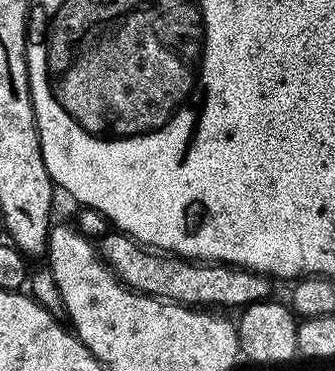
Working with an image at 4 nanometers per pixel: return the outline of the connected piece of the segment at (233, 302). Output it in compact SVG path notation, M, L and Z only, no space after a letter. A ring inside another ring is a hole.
M110 230L96 241L95 247L101 253L105 265L121 283L145 296L156 296L174 304L206 306L217 310L243 310L249 304L258 304L274 295L274 281L261 272L253 272L250 268L236 268L233 264L187 260L183 256L150 250L126 232Z

